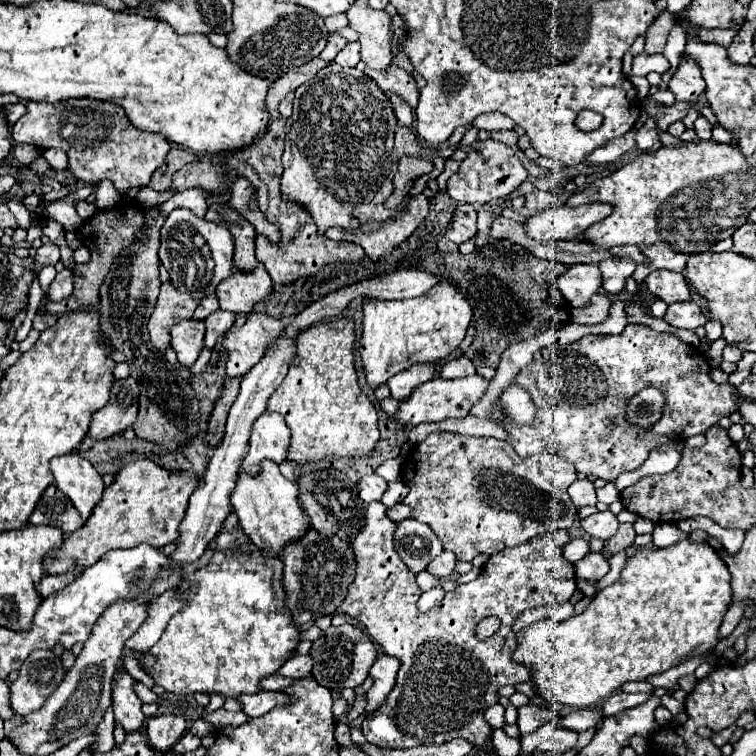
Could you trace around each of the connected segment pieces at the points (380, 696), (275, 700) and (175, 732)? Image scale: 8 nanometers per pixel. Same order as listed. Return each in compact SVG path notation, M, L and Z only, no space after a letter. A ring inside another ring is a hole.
M380 656L372 664L370 676L374 678L374 684L368 690L368 706L366 706L368 714L372 714L374 710L378 710L378 706L382 704L382 700L386 700L388 692L394 688L398 670L400 670L400 660L392 658L392 656Z
M256 692L256 694L242 694L236 698L242 712L250 718L262 716L266 712L270 712L274 706L288 702L288 698L282 692Z
M162 714L150 718L146 736L156 750L168 750L186 730L186 716L184 714Z

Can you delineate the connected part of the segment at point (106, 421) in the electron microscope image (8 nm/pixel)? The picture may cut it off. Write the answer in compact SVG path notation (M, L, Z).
M134 378L116 380L110 402L94 414L90 424L92 440L108 440L134 424L138 416L138 384Z

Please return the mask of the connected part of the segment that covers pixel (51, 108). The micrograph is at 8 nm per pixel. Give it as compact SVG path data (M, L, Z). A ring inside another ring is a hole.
M70 98L56 104L28 102L28 112L12 126L12 138L18 144L32 144L40 150L64 150L68 154L68 170L78 180L94 184L108 178L122 194L132 186L146 186L170 150L164 136L138 132L120 106L92 98Z

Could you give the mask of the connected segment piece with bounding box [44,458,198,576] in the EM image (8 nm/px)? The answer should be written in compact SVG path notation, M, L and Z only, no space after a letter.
M144 458L124 466L116 480L104 490L102 500L82 528L68 534L64 542L50 550L44 558L48 576L60 576L74 572L78 566L88 568L100 556L114 548L134 548L138 544L150 544L162 548L178 538L178 526L186 512L190 494L196 490L198 480L190 472L168 472Z

